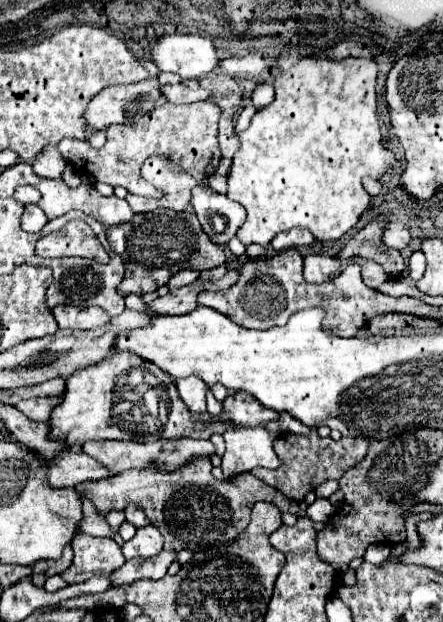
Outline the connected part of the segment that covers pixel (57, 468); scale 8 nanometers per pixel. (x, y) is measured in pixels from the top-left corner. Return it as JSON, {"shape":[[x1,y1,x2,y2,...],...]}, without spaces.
{"shape":[[74,449,64,451,64,453,60,453,60,457,56,457,56,461,46,461,46,463,50,467,48,483,52,487,60,487,60,489,74,487,78,483,92,481,92,479,110,477,108,467,104,467,90,455,78,453]]}

